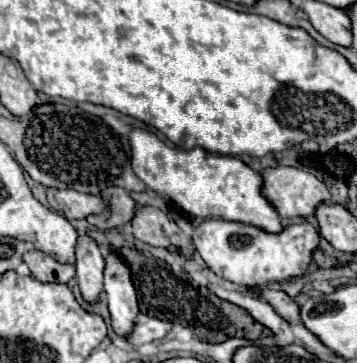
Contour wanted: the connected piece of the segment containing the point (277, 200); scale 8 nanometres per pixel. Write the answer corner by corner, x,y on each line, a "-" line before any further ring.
277,166
277,168
265,168
261,172
263,178
263,186
261,186
261,194
267,198
267,202
277,210
277,214
281,218
307,218
313,216
315,206
319,202
333,202
325,184
321,180
317,180
313,174
293,168
293,166

